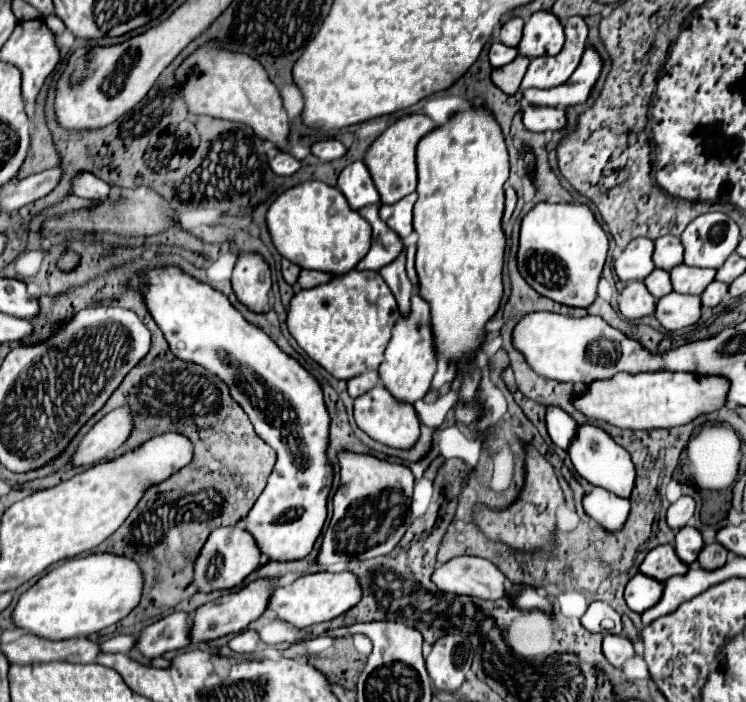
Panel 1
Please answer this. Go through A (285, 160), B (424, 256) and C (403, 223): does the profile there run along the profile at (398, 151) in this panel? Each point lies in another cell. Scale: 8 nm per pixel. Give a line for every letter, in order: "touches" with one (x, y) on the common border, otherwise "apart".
A: apart
B: touches (416, 159)
C: touches (399, 200)

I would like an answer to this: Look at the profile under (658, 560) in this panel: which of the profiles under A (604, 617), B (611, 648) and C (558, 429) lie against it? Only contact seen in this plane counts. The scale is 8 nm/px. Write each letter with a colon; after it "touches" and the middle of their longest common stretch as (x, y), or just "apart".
A: apart
B: apart
C: apart

